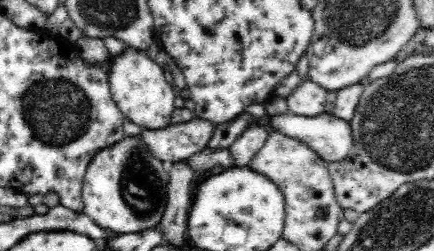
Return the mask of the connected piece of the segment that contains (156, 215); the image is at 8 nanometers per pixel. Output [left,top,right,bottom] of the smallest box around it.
[82,135,169,234]

